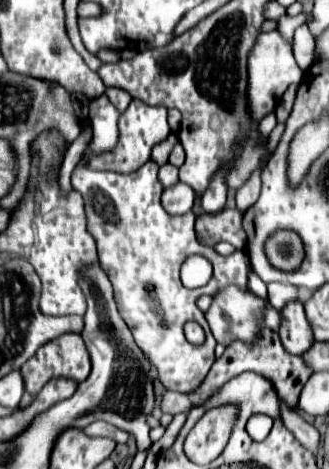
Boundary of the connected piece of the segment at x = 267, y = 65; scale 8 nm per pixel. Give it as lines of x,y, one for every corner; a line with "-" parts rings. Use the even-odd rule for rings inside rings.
274,30
260,34
254,42
254,48
248,54
248,106
250,106
250,118
254,122
260,122
266,114
270,114
276,104
280,102
282,94
288,90
290,84
300,84
304,78
304,72
294,60
292,48
288,42

